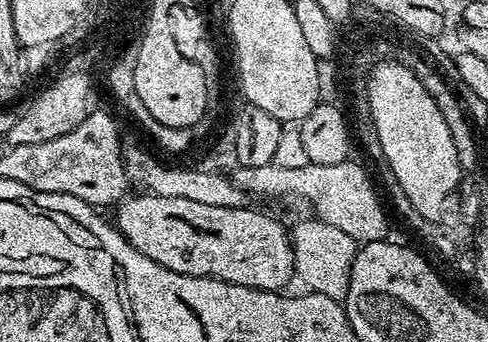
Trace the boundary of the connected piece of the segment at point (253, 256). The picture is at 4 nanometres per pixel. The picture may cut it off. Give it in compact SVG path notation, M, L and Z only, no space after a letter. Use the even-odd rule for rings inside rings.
M140 192L137 198L125 197L115 207L114 225L126 236L142 256L150 256L158 264L186 276L217 278L230 284L249 286L255 290L283 291L284 286L296 274L296 257L292 247L289 227L284 227L276 218L263 214L260 210L238 208L218 208L214 204L198 204L185 198L167 198L147 192Z

